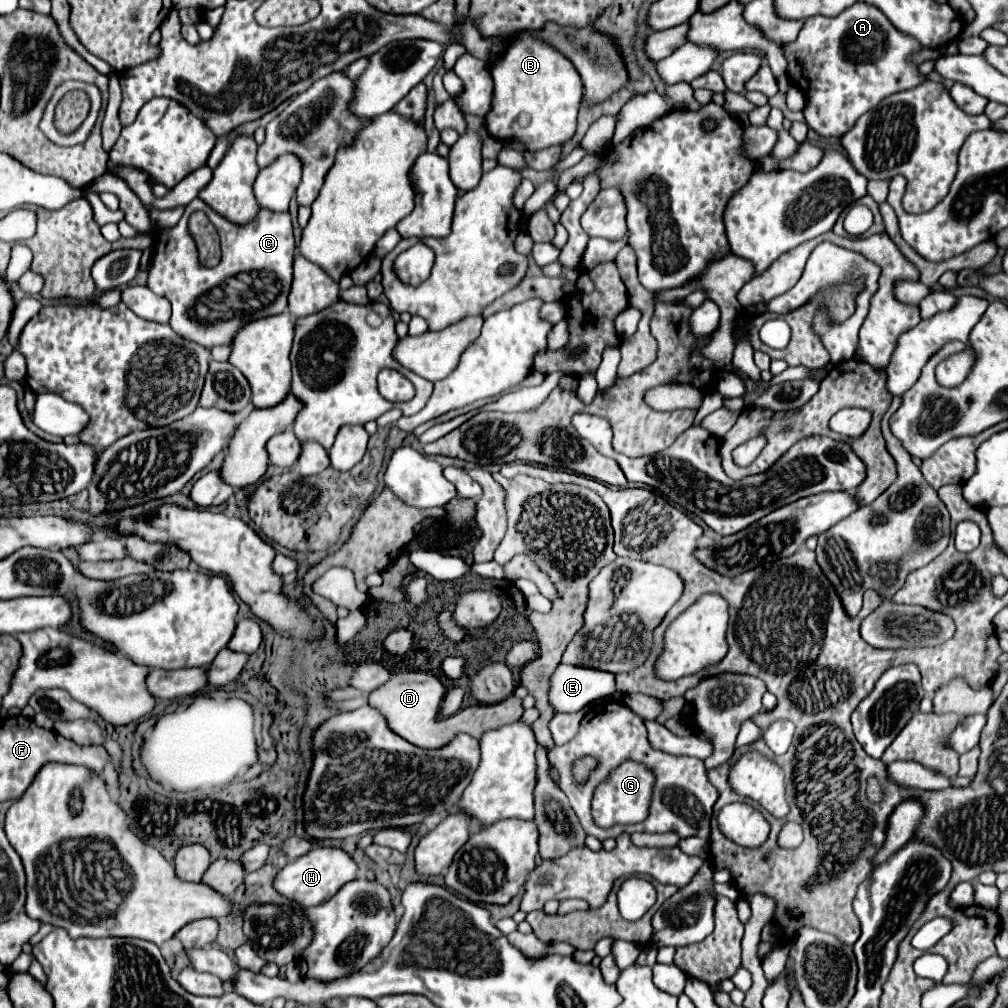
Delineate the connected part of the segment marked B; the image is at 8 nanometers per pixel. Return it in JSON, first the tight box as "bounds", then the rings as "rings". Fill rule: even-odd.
{"bounds":[486,34,584,152],"rings":[[[520,34],[512,46],[490,68],[494,80],[492,110],[486,114],[486,130],[502,142],[518,140],[526,152],[538,152],[550,146],[562,146],[576,134],[576,118],[584,86],[568,58],[556,54],[552,46]],[[522,114],[530,114],[522,118]]]}

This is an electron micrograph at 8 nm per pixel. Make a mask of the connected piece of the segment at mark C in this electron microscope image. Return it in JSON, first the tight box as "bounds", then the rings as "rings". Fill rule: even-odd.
{"bounds":[148,198,294,348],"rings":[[[200,198],[190,202],[180,222],[172,228],[164,228],[154,234],[152,262],[148,268],[148,288],[170,300],[172,318],[170,326],[176,334],[192,340],[204,348],[232,344],[234,336],[248,322],[268,318],[286,312],[288,294],[292,286],[292,264],[294,264],[294,234],[288,212],[260,210],[248,226],[236,226],[216,214]],[[196,210],[206,212],[210,222],[220,234],[222,262],[214,268],[204,268],[196,258],[196,244],[188,234],[188,216]],[[258,272],[258,276],[236,276],[236,274]]]}

